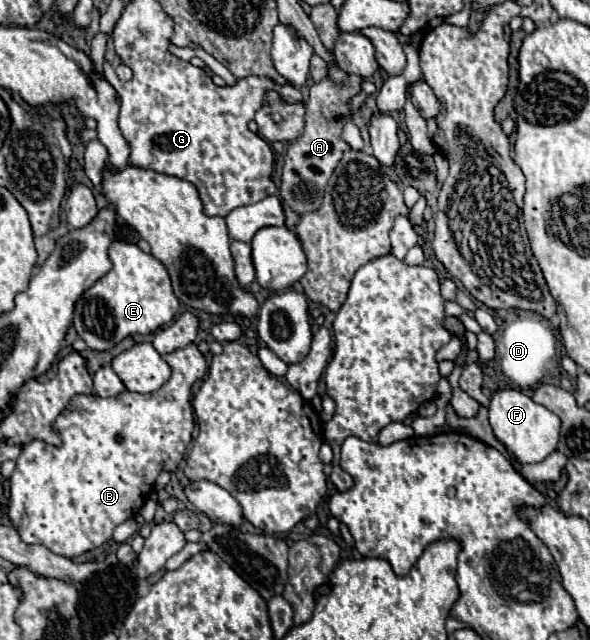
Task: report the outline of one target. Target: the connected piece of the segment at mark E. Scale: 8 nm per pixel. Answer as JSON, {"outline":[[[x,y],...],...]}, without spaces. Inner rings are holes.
{"outline":[[[114,241],[108,249],[112,269],[98,279],[76,303],[74,327],[94,351],[108,351],[128,335],[150,335],[170,323],[178,313],[178,299],[172,293],[168,271],[152,255],[134,243]]]}

